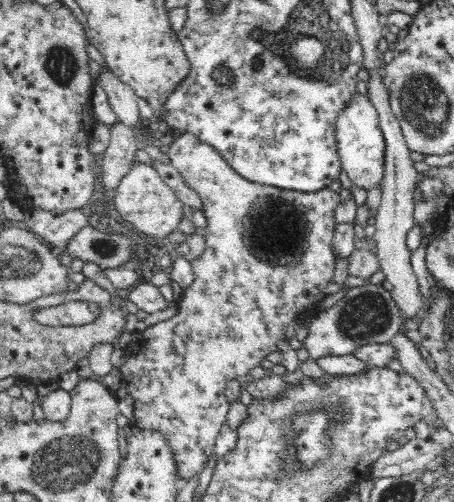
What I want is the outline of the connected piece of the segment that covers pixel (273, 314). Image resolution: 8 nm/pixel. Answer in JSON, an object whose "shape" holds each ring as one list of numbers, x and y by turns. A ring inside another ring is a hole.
{"shape":[[191,133,176,137,168,148,168,155,185,182,201,197,205,217,209,220,207,250,197,260,189,259,195,274,192,286,183,292,176,307,176,314,144,331,132,333,132,340,124,347,125,363,120,366,122,385,133,398,133,428,159,429,171,441,179,478,187,481,201,473,209,462,215,438,221,424,227,420,229,400,225,395,227,382,241,377,249,377,249,371,269,354,278,351,277,342,295,337,295,320,311,304,326,297,324,288,332,282,336,268,336,258,332,250,335,211,340,204,339,195,330,188,321,192,295,192,277,189,243,178,229,165,225,157,213,147],[255,200,291,200,295,208,305,216,310,231,309,246,305,258,295,266,271,266,257,260,253,252,241,240,243,218,249,214]]}

